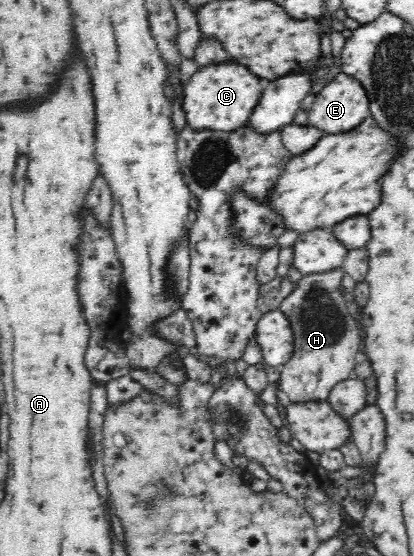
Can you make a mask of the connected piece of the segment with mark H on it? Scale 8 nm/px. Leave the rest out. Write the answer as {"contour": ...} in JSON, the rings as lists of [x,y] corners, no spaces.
{"contour":[[[335,266],[326,272],[307,274],[294,283],[291,293],[279,304],[279,310],[287,316],[294,333],[293,355],[287,363],[278,367],[281,376],[279,389],[287,394],[291,402],[326,400],[335,385],[354,377],[353,367],[355,367],[355,355],[361,347],[361,333],[345,305],[344,288],[341,285],[343,275],[345,271],[341,266]]]}

